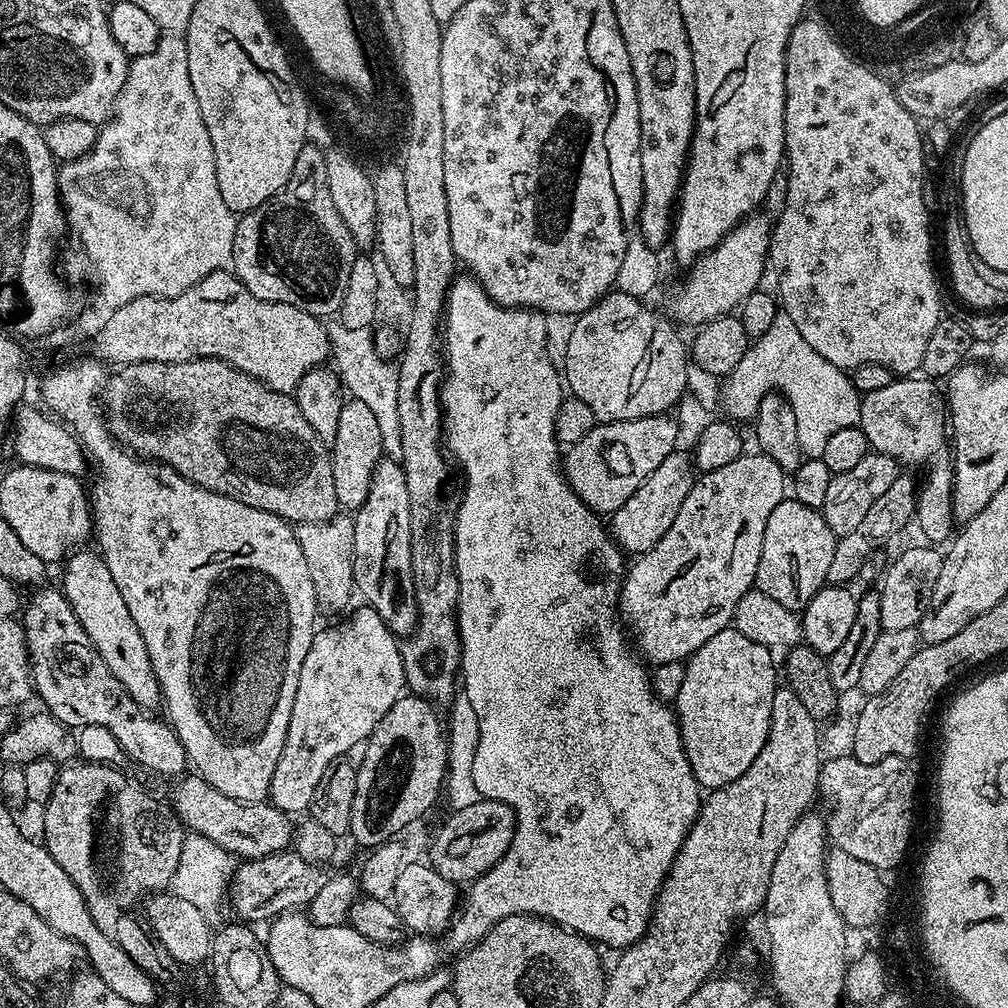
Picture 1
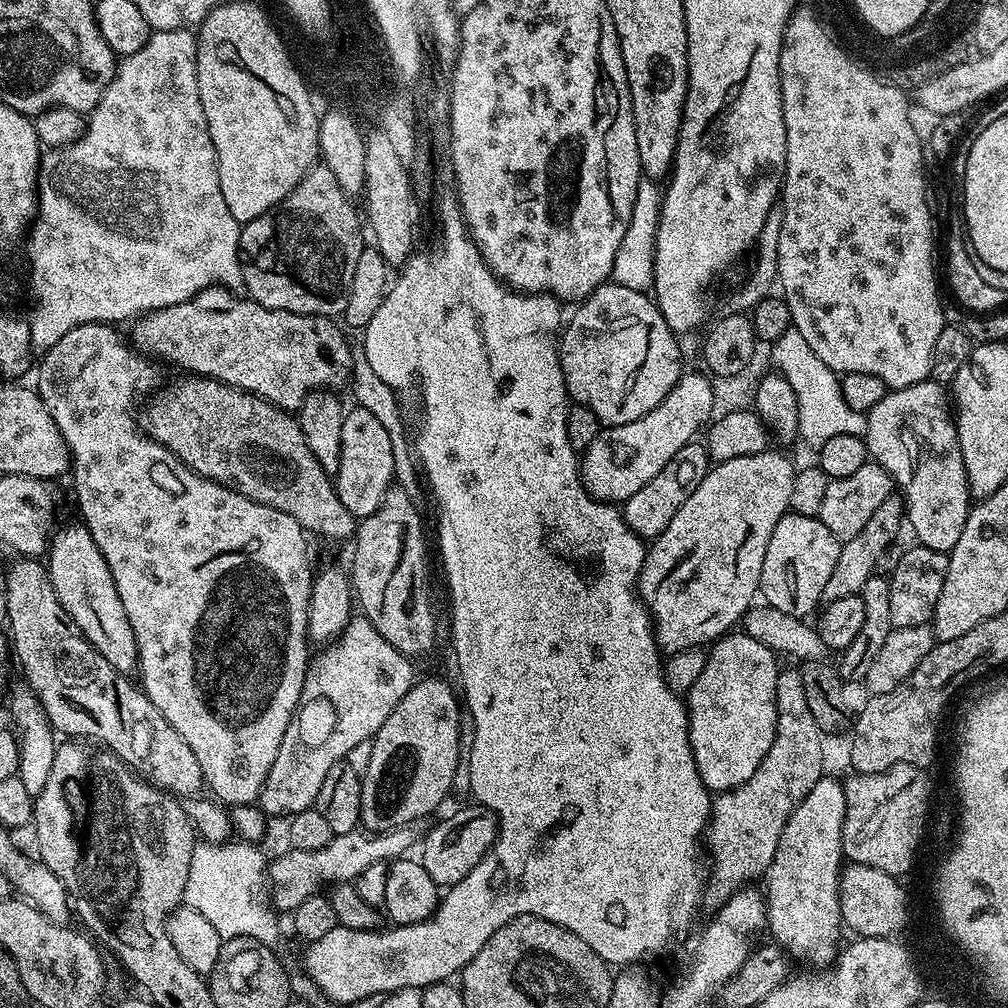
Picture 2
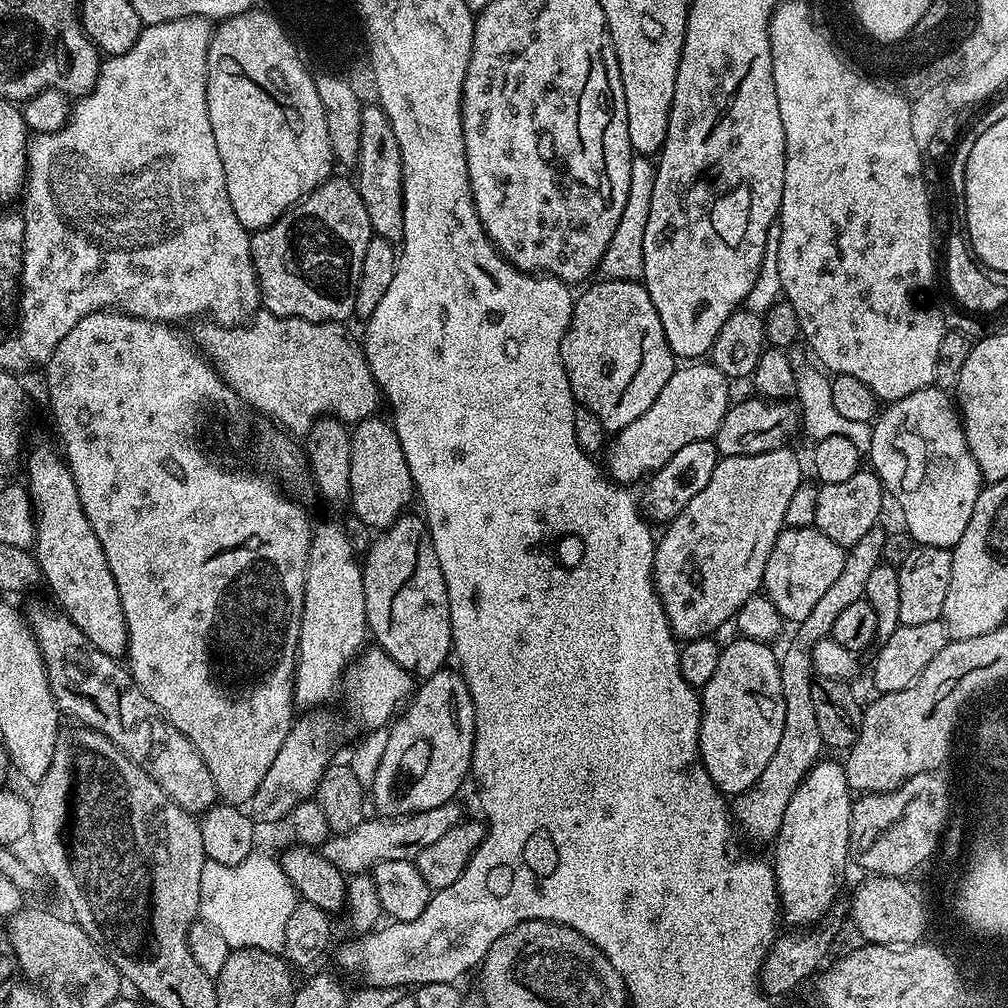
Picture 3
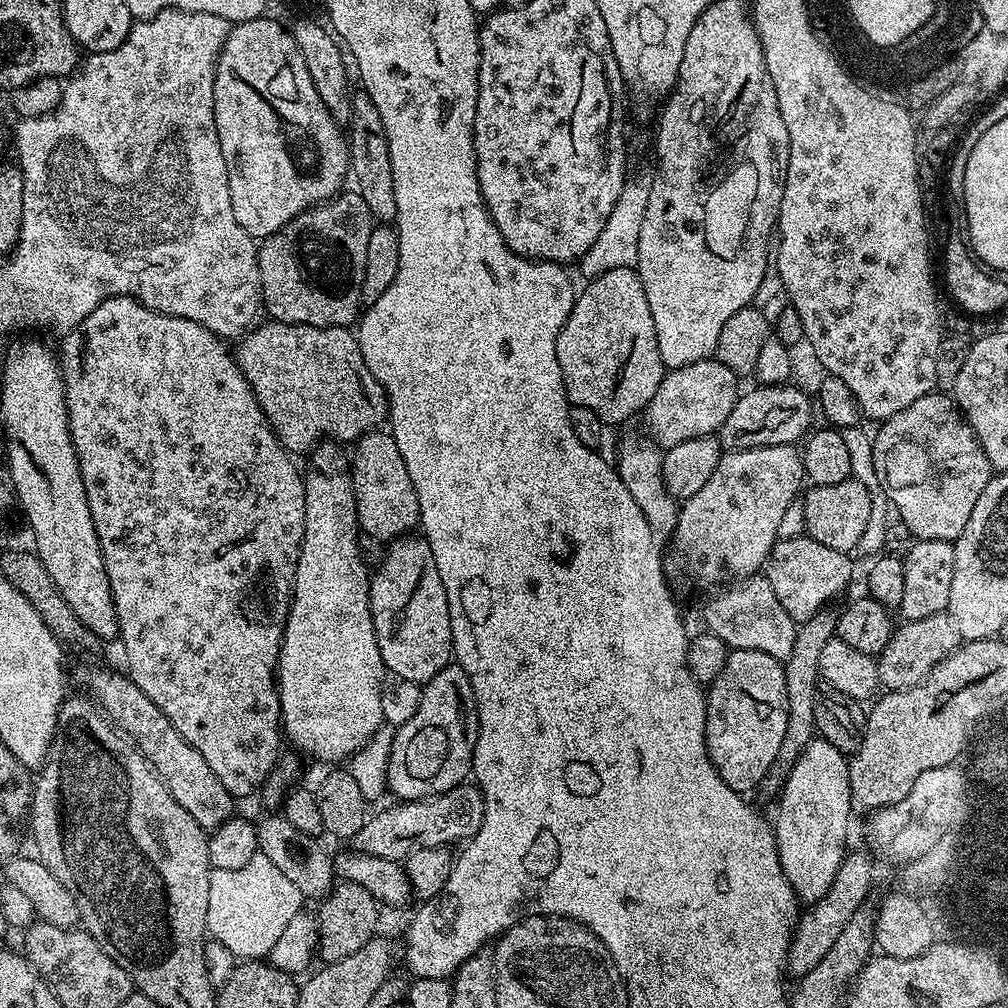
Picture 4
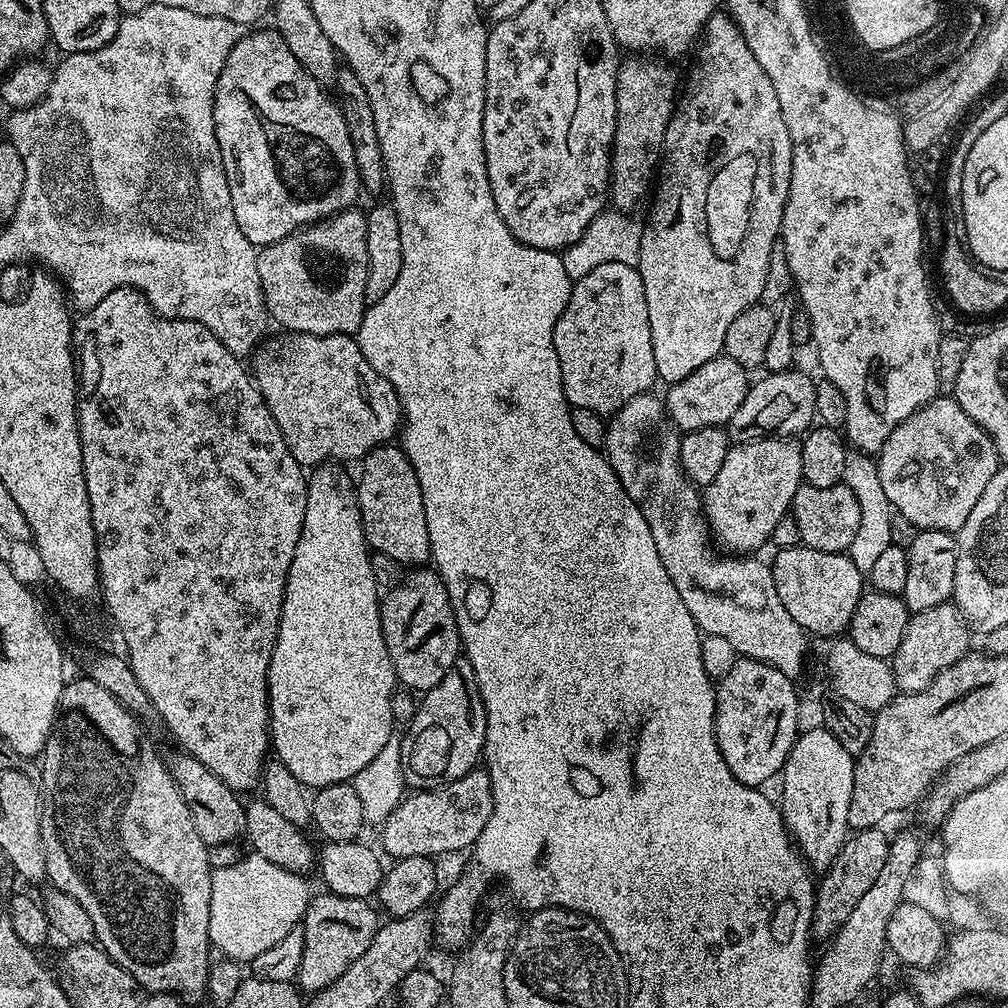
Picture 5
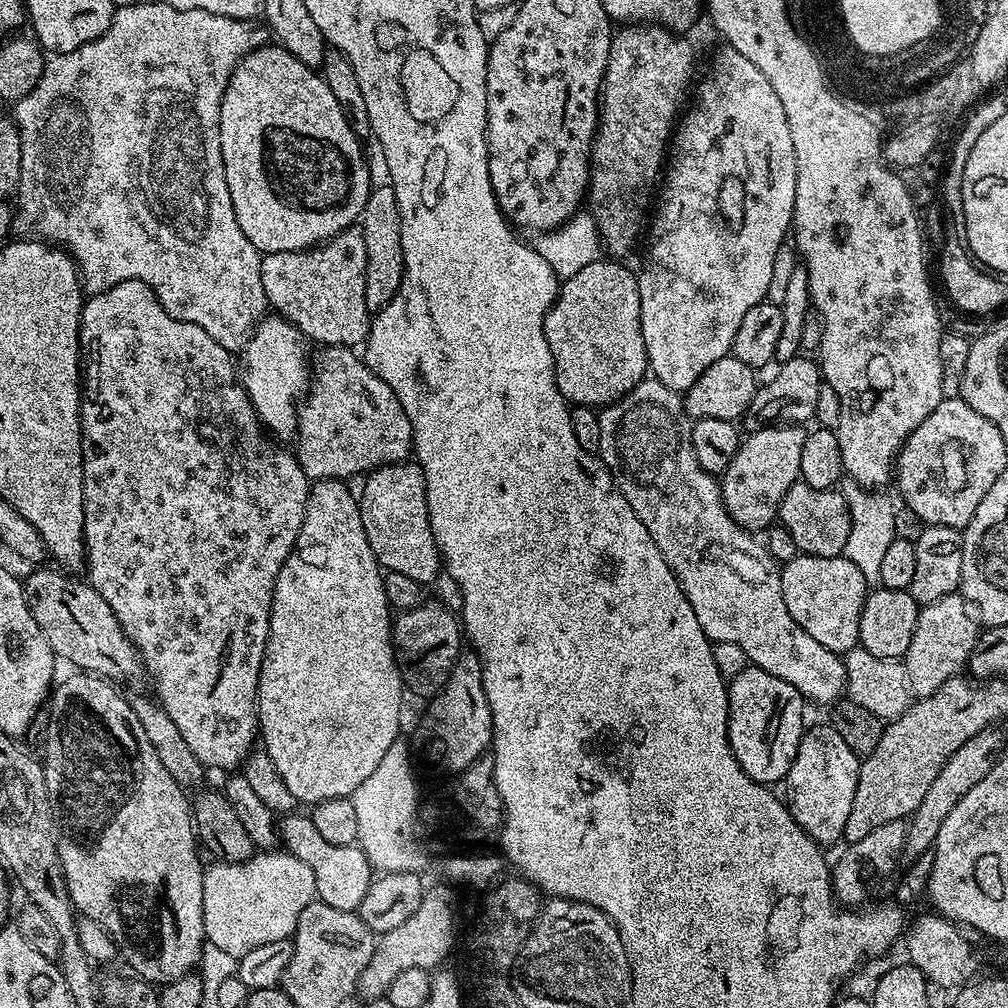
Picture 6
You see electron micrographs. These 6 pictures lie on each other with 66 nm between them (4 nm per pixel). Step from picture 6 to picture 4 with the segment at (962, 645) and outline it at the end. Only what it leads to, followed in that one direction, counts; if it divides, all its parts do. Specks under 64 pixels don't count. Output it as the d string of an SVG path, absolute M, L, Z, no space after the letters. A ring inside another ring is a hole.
M947 612L930 614L930 618L904 620L901 625L901 628L899 625L893 631L890 642L886 642L876 660L881 685L894 692L922 683L930 674L930 670L934 670L938 662L945 660L962 643L958 630Z

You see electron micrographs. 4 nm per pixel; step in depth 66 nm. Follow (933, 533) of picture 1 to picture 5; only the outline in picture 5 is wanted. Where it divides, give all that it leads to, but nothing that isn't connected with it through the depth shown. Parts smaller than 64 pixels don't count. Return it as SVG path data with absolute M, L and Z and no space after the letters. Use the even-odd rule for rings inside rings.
M940 394L906 418L906 422L898 425L890 438L884 440L876 460L876 469L880 475L883 499L891 502L899 515L910 518L918 530L942 530L956 534L966 518L970 518L970 510L974 510L978 498L982 498L982 490L986 490L990 478L994 478L1001 464L1001 458L994 450L994 442L986 430L982 430L982 426L978 426L978 422L974 422L974 418L970 418L970 414L966 414L966 410L962 410L951 395Z

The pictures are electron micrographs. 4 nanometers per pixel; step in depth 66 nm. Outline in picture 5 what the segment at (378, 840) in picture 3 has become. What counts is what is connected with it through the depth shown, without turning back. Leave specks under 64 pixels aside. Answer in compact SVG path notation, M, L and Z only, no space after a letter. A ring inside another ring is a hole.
M473 770L461 780L405 795L399 806L379 825L379 847L383 855L392 856L393 861L415 856L437 858L447 852L460 852L463 848L465 851L476 843L478 834L482 834L482 826L490 822L491 813L492 787L488 773Z

